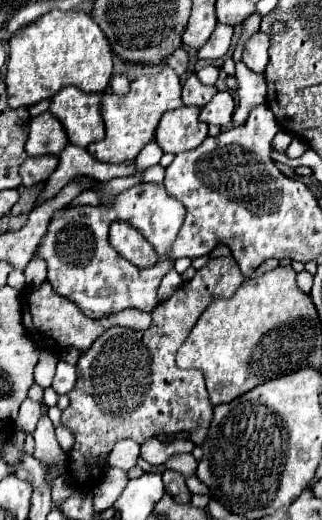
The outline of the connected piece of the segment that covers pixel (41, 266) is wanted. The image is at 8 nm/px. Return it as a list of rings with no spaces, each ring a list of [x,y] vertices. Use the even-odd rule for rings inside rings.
[[[34,255],[30,259],[30,263],[26,265],[24,269],[26,273],[26,285],[38,285],[38,283],[44,283],[46,281],[46,261],[42,261],[42,257]]]

